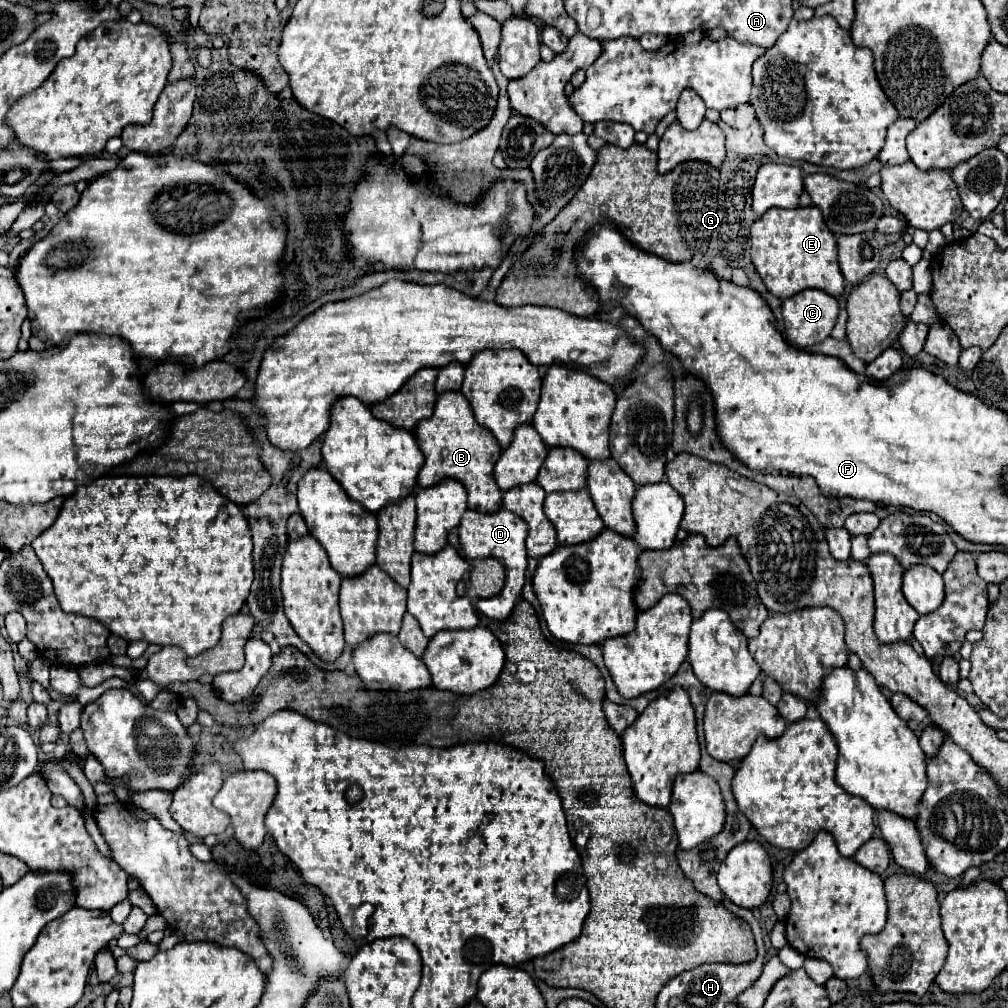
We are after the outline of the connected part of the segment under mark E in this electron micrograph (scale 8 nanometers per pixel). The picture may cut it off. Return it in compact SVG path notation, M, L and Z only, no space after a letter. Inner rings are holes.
M770 208L750 228L752 262L768 288L778 298L790 298L802 290L816 288L838 298L844 294L846 282L838 266L838 246L834 234L828 230L820 208L778 210Z

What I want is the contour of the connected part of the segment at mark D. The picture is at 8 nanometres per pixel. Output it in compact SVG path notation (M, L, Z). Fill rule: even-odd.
M500 508L494 514L466 510L464 516L462 516L462 522L458 526L458 534L460 534L462 550L464 550L468 560L496 558L504 564L506 584L504 584L502 592L488 598L488 600L478 598L476 608L492 620L506 620L512 614L512 608L518 602L522 586L524 586L524 574L526 574L526 566L528 566L528 556L526 556L524 542L526 542L526 536L528 536L528 524L524 524L524 520L520 516L516 516L514 512L508 512L506 508Z

